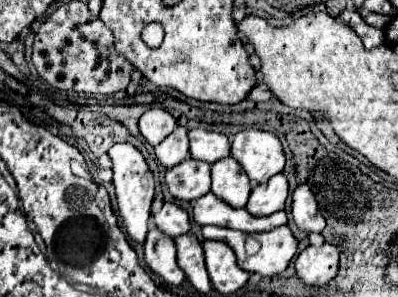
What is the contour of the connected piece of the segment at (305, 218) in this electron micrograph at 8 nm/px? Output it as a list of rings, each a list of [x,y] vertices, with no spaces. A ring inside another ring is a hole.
[[[299,185],[293,191],[293,205],[291,205],[295,225],[305,233],[321,233],[325,227],[325,219],[319,213],[315,195],[307,185]]]

